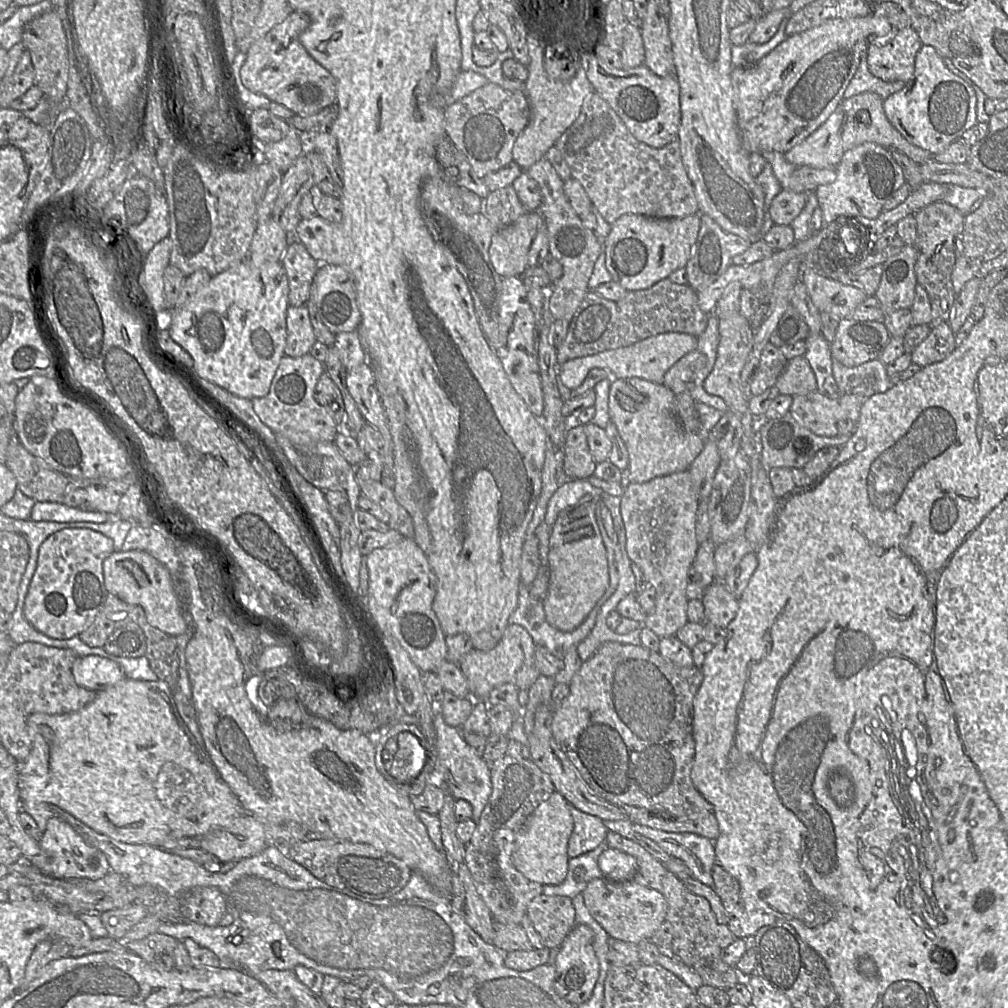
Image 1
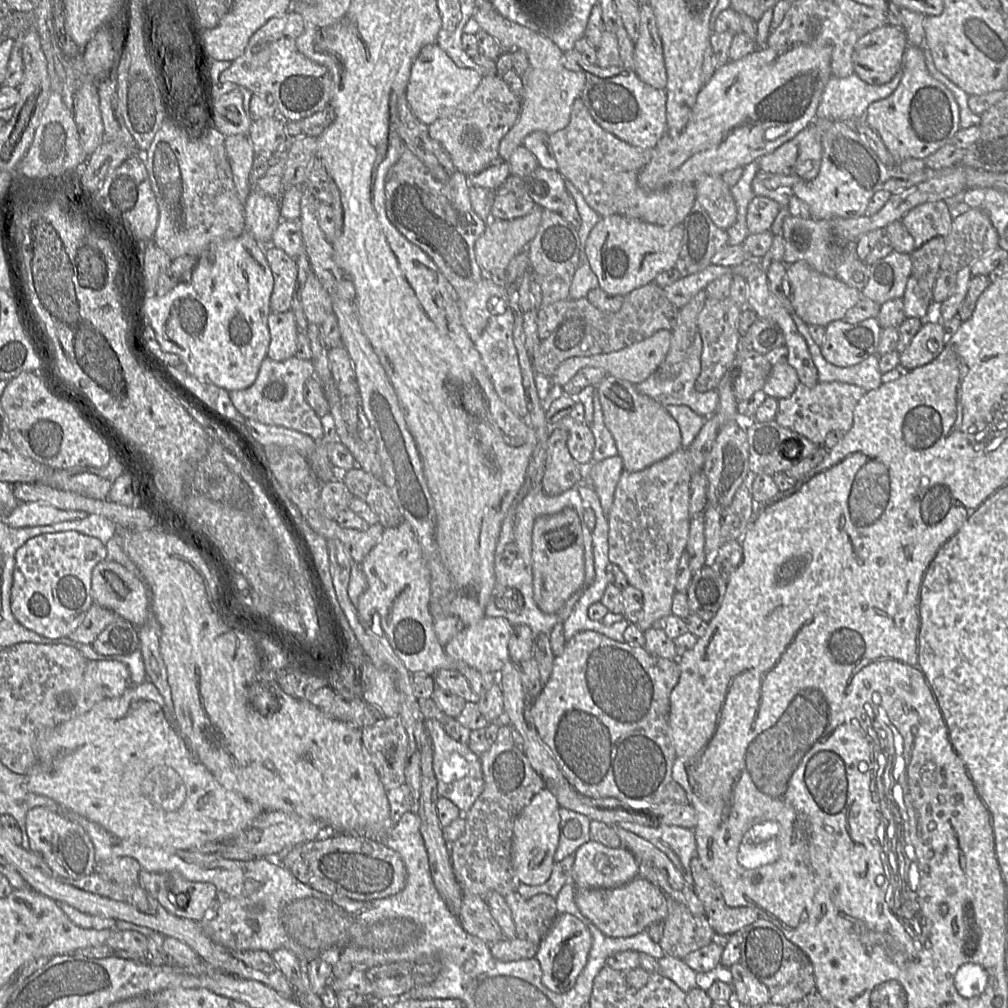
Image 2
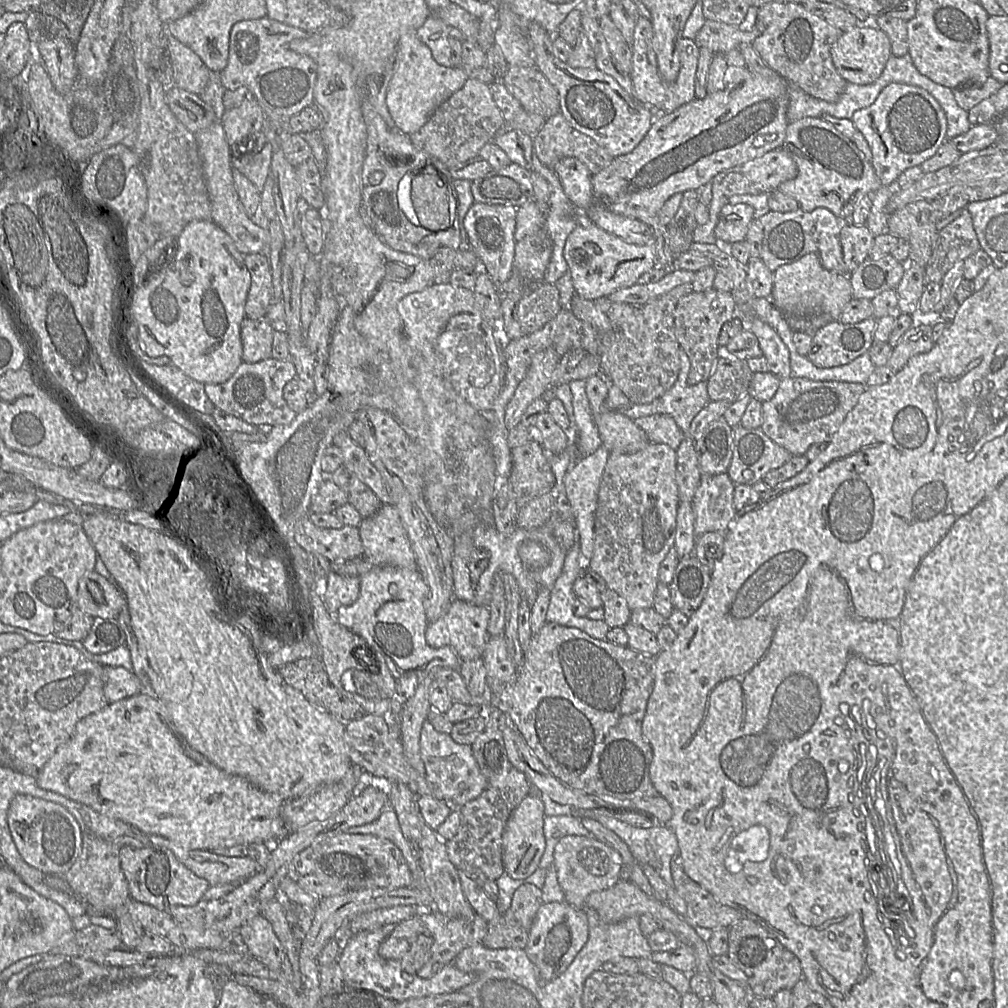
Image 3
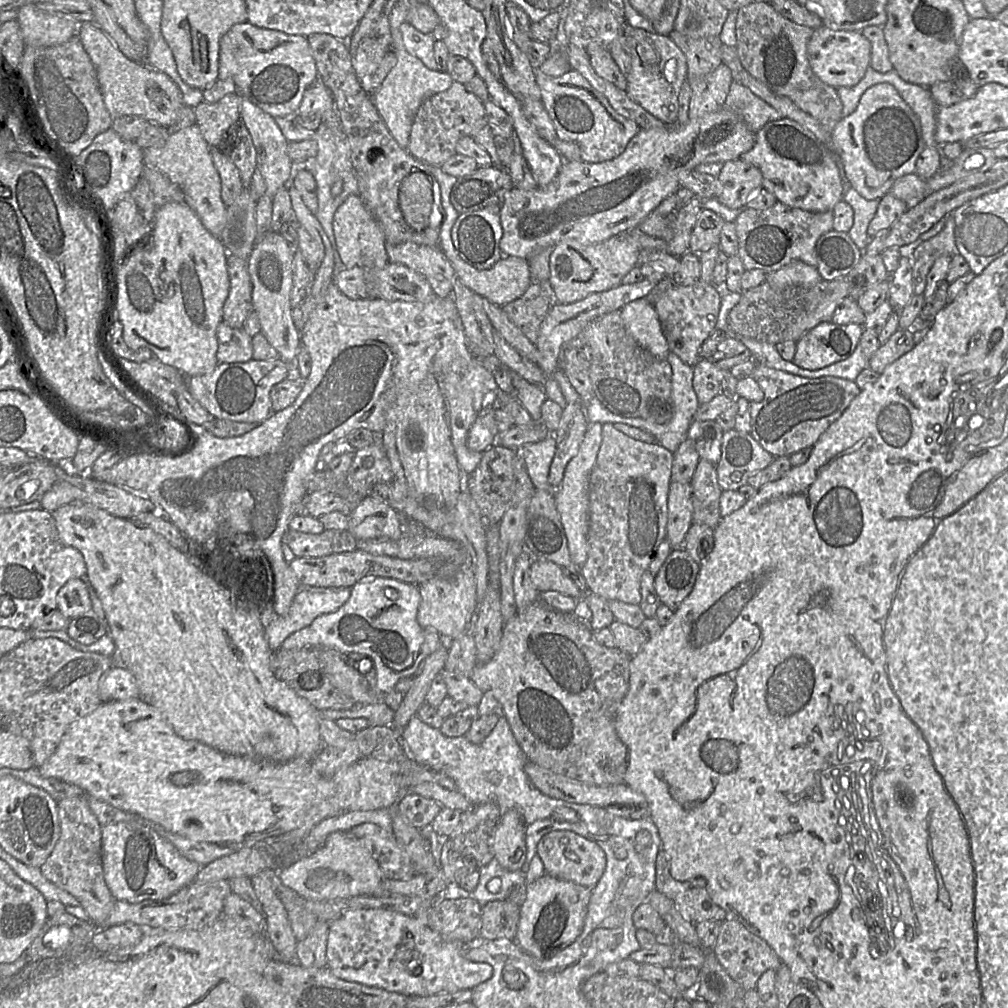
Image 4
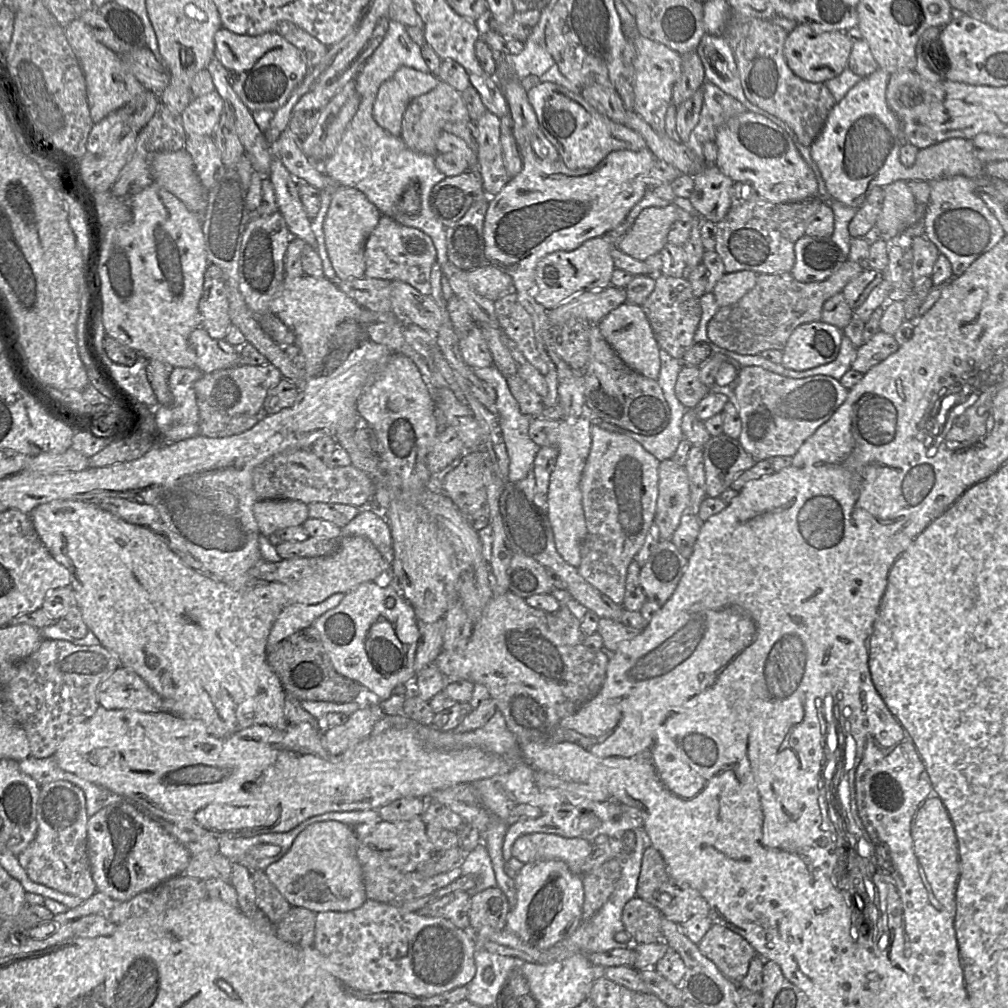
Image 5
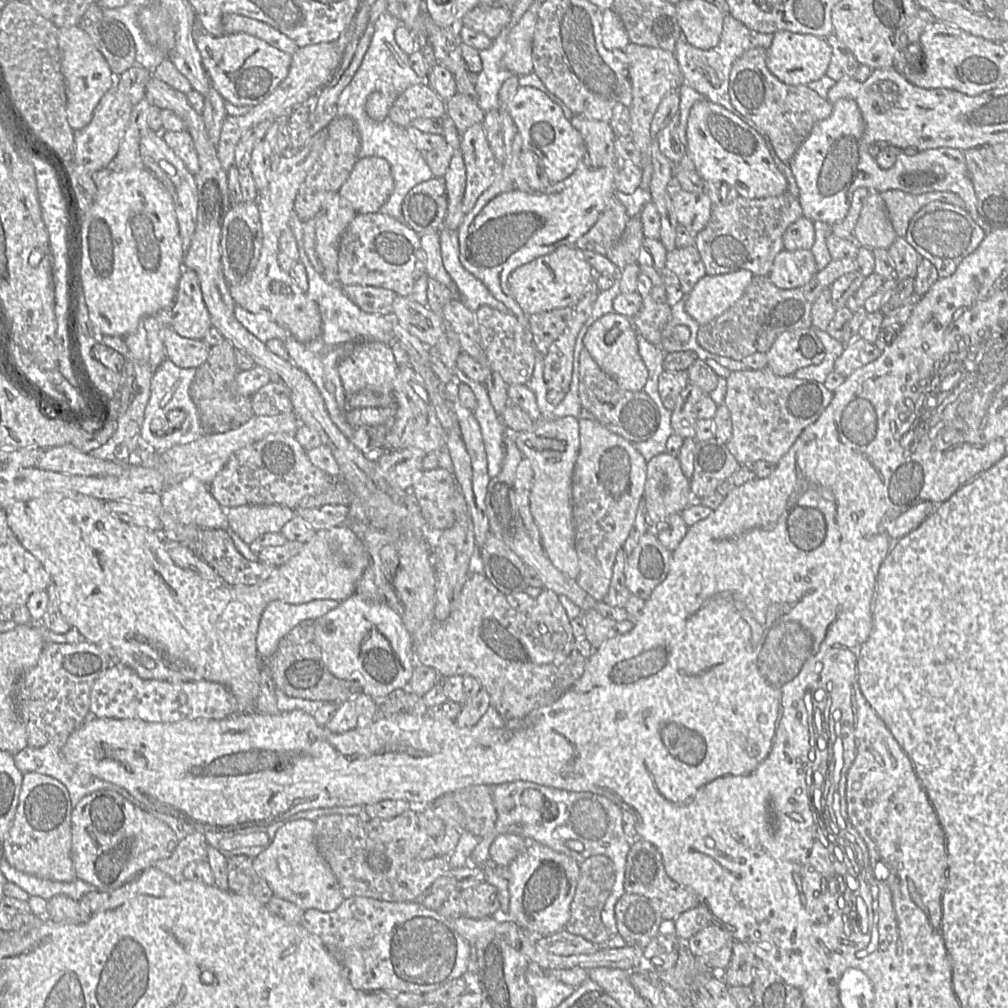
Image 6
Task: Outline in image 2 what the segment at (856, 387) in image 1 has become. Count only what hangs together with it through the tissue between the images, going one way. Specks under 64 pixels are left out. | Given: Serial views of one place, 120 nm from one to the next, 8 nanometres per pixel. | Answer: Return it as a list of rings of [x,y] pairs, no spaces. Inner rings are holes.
[[[790,314],[800,335],[805,339],[814,365],[818,371],[819,382],[841,382],[875,390],[882,385],[882,373],[879,370],[879,357],[870,355],[862,362],[849,367],[838,367],[829,363],[809,334],[809,326],[796,314]]]

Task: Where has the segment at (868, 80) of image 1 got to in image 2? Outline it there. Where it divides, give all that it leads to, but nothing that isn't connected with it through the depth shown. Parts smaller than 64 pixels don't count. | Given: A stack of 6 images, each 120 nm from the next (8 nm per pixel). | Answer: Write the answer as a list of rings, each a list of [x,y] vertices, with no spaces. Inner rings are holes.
[[[902,69],[883,85],[870,85],[852,73],[846,78],[831,77],[816,112],[817,120],[852,122],[861,120],[868,107],[887,98],[898,87]]]

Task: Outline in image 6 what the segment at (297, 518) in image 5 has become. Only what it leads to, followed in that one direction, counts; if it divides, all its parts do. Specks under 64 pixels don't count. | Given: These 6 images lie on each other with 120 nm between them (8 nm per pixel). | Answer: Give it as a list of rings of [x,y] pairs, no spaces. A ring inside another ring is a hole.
[[[243,505],[227,510],[229,530],[246,544],[266,533],[280,532],[296,516],[296,510],[283,505]]]

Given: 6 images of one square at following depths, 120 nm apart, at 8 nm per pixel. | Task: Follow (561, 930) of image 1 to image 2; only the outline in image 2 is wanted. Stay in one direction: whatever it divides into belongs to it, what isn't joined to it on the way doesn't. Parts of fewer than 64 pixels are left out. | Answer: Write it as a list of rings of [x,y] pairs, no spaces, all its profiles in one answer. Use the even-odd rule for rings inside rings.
[[[513,892],[504,899],[511,910],[516,936],[538,946],[559,914],[555,898],[543,893],[523,898]]]

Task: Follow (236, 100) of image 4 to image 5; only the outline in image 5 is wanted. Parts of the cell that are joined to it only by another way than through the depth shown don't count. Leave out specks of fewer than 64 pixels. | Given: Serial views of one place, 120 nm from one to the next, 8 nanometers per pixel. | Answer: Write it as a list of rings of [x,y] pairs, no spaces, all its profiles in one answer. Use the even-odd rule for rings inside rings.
[[[213,91],[195,97],[181,112],[182,123],[188,135],[211,137],[224,111],[224,101]]]

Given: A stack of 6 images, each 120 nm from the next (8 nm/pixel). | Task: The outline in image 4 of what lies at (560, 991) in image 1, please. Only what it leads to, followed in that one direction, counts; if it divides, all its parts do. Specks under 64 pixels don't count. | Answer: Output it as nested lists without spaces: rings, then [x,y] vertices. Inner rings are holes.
[[[544,874],[526,884],[526,899],[520,906],[515,943],[529,955],[544,959],[574,942],[583,930],[591,889]]]

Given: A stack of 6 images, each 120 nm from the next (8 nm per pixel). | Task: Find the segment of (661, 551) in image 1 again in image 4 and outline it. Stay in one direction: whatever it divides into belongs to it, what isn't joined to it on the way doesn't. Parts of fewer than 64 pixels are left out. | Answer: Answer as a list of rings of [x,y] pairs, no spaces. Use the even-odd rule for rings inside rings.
[[[610,423],[602,424],[602,442],[597,455],[595,465],[589,477],[589,511],[590,528],[587,540],[587,561],[581,566],[581,571],[586,582],[586,594],[596,594],[606,600],[617,600],[632,605],[639,605],[641,601],[641,579],[643,574],[656,556],[660,544],[667,538],[668,521],[668,493],[672,481],[672,465],[674,454],[658,443],[647,443],[635,440],[621,431],[617,430]]]

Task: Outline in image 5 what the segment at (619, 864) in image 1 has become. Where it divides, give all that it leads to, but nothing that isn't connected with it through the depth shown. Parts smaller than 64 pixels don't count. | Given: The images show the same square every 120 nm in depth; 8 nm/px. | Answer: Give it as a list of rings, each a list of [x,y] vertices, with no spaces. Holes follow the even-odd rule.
[[[548,833],[525,834],[512,846],[512,856],[522,863],[561,860],[579,876],[583,876],[585,862],[592,852],[591,844],[583,838],[565,838]]]

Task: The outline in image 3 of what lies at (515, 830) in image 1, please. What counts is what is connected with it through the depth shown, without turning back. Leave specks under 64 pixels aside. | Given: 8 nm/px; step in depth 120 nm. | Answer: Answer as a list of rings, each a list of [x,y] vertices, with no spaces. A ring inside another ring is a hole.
[[[486,728],[471,747],[479,768],[488,781],[488,787],[479,797],[459,808],[461,812],[459,830],[452,839],[446,841],[446,848],[451,862],[458,870],[479,869],[489,880],[496,881],[505,873],[502,861],[503,831],[512,812],[531,794],[532,784],[525,773],[517,770],[509,761],[501,731]]]

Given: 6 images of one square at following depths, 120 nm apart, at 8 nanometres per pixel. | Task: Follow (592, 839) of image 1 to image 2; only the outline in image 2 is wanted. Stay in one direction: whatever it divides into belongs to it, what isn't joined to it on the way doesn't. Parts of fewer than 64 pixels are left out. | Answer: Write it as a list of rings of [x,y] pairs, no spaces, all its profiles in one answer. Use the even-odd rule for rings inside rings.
[[[560,807],[559,815],[561,833],[554,855],[555,862],[574,854],[581,845],[591,840],[590,824],[592,820],[590,818],[564,807]]]

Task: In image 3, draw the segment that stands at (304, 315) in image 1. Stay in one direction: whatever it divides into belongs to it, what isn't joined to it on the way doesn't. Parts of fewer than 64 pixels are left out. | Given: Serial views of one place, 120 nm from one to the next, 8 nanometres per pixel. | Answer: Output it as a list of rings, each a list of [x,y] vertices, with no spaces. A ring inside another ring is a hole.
[[[265,318],[247,319],[241,323],[242,360],[247,363],[257,363],[271,357],[275,329]]]

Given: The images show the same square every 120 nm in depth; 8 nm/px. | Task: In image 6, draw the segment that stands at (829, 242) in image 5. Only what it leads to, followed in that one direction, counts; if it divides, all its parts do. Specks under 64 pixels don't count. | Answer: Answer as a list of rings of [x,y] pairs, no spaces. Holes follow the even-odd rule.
[[[784,249],[774,258],[768,277],[777,287],[791,289],[807,284],[817,271],[811,249]]]

